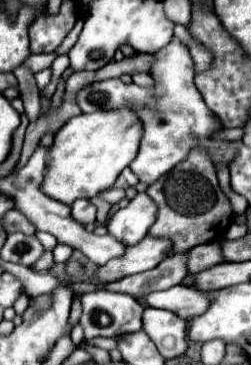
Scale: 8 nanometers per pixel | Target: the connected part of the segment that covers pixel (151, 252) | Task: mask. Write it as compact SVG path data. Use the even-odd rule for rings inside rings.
M146 236L138 244L128 246L122 256L100 266L96 270L96 276L102 282L114 282L130 274L152 270L166 258L166 250L170 250L170 242L166 242L166 238L160 240Z

